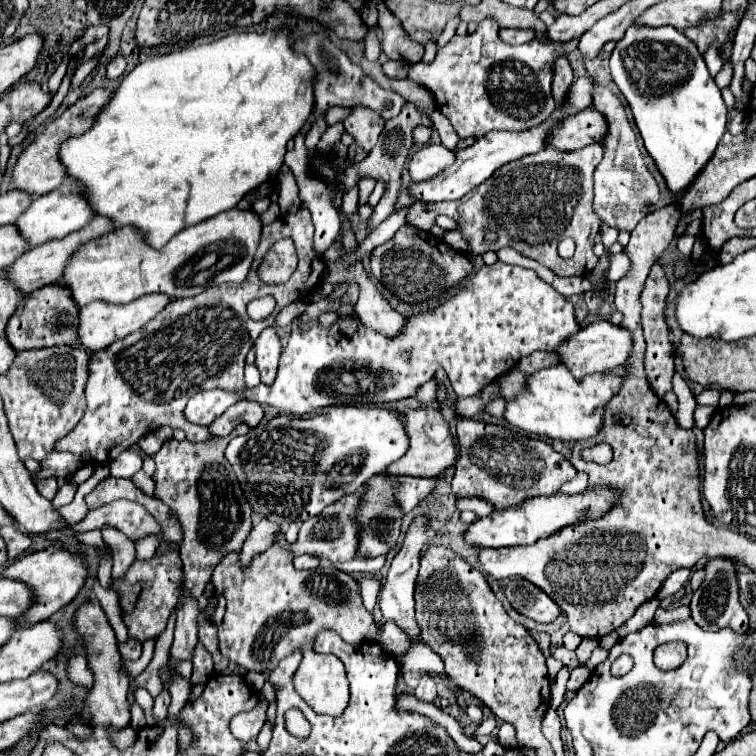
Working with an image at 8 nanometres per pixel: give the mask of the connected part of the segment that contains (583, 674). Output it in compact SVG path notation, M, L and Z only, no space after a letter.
M584 666L574 668L572 674L570 674L570 680L568 680L568 684L566 684L566 690L576 692L588 678L590 678L590 670L588 670L588 668L584 668Z

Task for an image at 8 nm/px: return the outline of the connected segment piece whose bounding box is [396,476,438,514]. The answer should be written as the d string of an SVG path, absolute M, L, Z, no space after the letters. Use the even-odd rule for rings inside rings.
M402 476L402 486L396 490L396 498L402 504L404 514L408 514L420 500L424 500L436 486L438 478L418 478L418 476Z

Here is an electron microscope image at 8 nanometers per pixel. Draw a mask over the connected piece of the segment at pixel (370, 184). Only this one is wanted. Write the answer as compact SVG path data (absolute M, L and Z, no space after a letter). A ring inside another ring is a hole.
M362 178L362 180L358 182L358 204L360 204L360 206L366 204L368 196L370 196L372 190L374 190L374 184L376 184L376 180L372 180L372 178Z

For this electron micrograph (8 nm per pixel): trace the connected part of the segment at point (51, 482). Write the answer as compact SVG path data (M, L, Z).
M34 478L34 482L36 482L38 492L40 492L46 500L52 500L52 498L54 498L54 494L56 494L56 490L58 490L56 478L46 478L46 480L38 480L38 478Z

